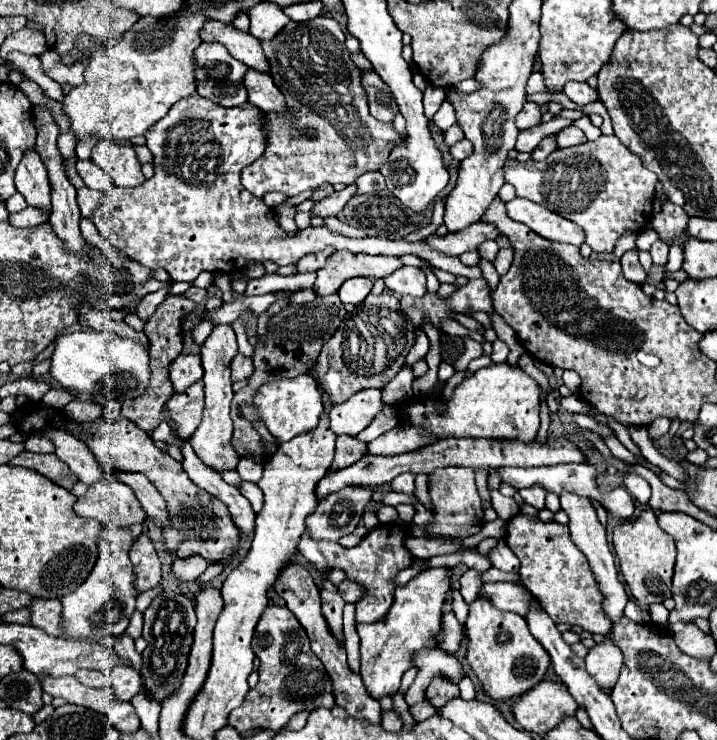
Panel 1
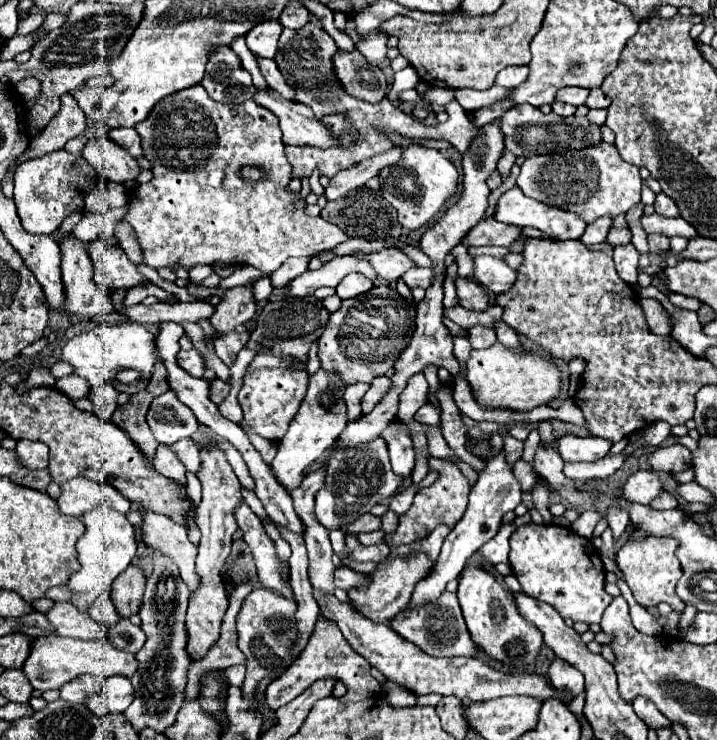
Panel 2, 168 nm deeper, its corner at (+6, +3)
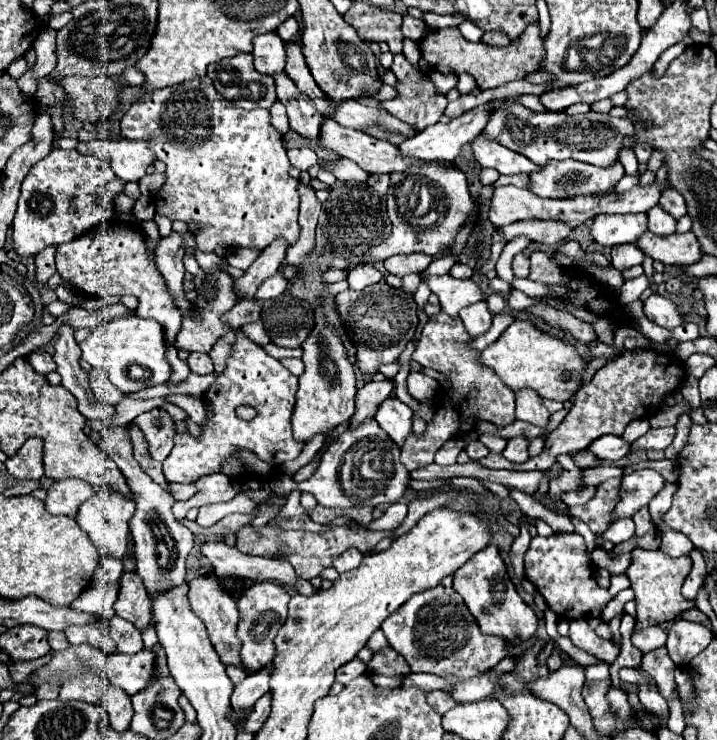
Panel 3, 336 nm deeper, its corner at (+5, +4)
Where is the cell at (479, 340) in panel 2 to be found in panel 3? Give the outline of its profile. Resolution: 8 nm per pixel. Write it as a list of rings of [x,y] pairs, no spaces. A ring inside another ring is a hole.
[[[480,301],[480,303],[474,303],[470,307],[464,307],[460,311],[460,319],[462,319],[462,323],[464,323],[464,327],[466,327],[470,337],[484,335],[492,325],[492,313],[488,311],[486,301]]]

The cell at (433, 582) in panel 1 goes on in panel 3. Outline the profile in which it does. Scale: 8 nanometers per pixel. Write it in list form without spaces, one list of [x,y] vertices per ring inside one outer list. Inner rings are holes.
[[[514,437],[508,441],[506,449],[500,455],[512,463],[524,463],[528,461],[528,441],[524,437]]]

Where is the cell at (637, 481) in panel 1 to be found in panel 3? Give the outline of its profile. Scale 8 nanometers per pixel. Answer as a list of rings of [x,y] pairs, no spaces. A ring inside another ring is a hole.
[[[640,469],[626,475],[620,483],[620,495],[612,511],[612,519],[618,521],[632,517],[640,507],[646,507],[664,489],[664,485],[664,477],[652,469]]]

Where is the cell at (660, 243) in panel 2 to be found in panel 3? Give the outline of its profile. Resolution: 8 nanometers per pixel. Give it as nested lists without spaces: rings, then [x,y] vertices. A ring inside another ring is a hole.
[[[652,207],[652,211],[648,211],[648,229],[658,235],[658,237],[668,237],[676,231],[676,219],[672,219],[666,211],[662,211],[662,207]]]

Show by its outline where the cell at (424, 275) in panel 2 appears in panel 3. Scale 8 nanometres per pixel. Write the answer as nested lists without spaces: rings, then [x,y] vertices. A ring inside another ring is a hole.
[[[428,275],[424,283],[440,297],[440,307],[446,315],[458,317],[458,311],[482,301],[482,291],[472,279],[454,279],[452,275]]]

